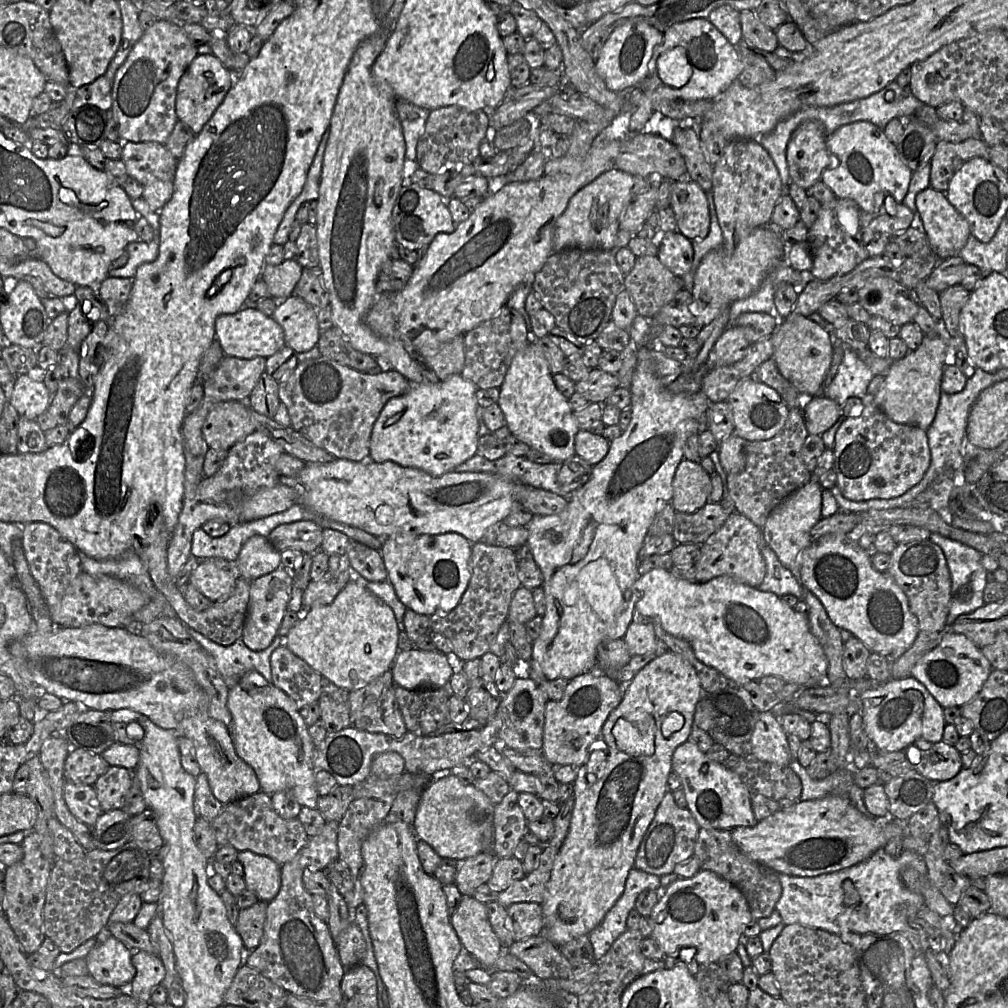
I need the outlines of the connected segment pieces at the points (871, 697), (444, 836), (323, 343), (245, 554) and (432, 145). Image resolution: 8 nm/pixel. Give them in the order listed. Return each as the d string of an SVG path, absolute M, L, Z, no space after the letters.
M912 676L889 679L861 694L865 731L877 748L889 752L906 751L913 744L921 744L918 741L940 742L946 725L943 710L925 686Z
M450 772L433 778L424 788L416 810L413 829L417 838L429 844L441 858L464 860L485 851L487 842L494 842L495 805L474 785L463 785Z
M336 326L321 331L317 347L321 356L368 374L379 374L382 369L375 358L356 350L342 330Z
M254 535L243 545L235 566L238 577L253 581L281 566L281 554L269 539Z
M456 105L431 110L417 145L418 166L436 174L453 170L459 165L472 164L480 157L479 149L488 131L489 114L484 110L469 111Z

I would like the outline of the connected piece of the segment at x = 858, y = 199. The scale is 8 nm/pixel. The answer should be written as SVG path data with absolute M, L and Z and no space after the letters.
M867 121L847 124L828 136L826 146L830 158L828 167L822 173L821 181L831 189L836 198L851 199L856 202L859 210L870 213L880 210L886 195L890 195L896 203L903 202L913 171L901 160L895 144L886 137L882 129Z

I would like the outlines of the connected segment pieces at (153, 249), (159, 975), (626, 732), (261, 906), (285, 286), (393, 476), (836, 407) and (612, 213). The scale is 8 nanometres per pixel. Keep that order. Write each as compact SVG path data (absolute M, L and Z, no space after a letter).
M154 232L152 241L131 242L126 246L128 261L121 268L111 268L108 272L110 277L131 278L136 275L138 268L146 263L153 262L159 255L159 234Z
M134 950L132 963L136 974L128 986L128 992L139 1000L150 1002L153 988L161 985L166 975L163 962L156 954Z
M619 720L613 728L613 736L618 748L632 756L652 755L655 751L653 730L641 731L628 720Z
M258 901L249 908L239 911L235 930L241 936L244 947L253 951L262 939L264 925L267 919L267 903Z
M288 259L279 265L264 265L260 278L267 284L271 298L285 300L293 295L302 270L296 259Z
M340 458L328 463L306 463L299 477L299 503L331 520L354 526L376 537L392 537L400 544L411 543L419 535L445 533L458 533L472 544L480 542L488 527L503 521L510 513L514 503L514 484L518 483L485 472L452 471L433 476L392 461L354 462Z
M824 395L803 400L804 421L809 434L822 435L839 419L842 406Z
M613 168L599 175L576 192L565 211L557 219L553 236L553 252L568 248L599 249L615 251L620 215L637 193L647 190L654 178L635 176Z

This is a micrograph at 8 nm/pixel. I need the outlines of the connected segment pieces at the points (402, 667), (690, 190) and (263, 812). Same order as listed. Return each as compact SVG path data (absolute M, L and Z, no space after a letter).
M417 648L399 651L391 671L395 685L408 690L448 688L454 673L443 653Z
M680 179L671 183L671 202L677 231L690 240L703 239L709 233L710 213L706 192L699 184Z
M262 791L224 804L224 811L227 814L228 845L238 851L267 856L279 865L292 860L310 838L298 818L281 818L272 805L271 795Z

